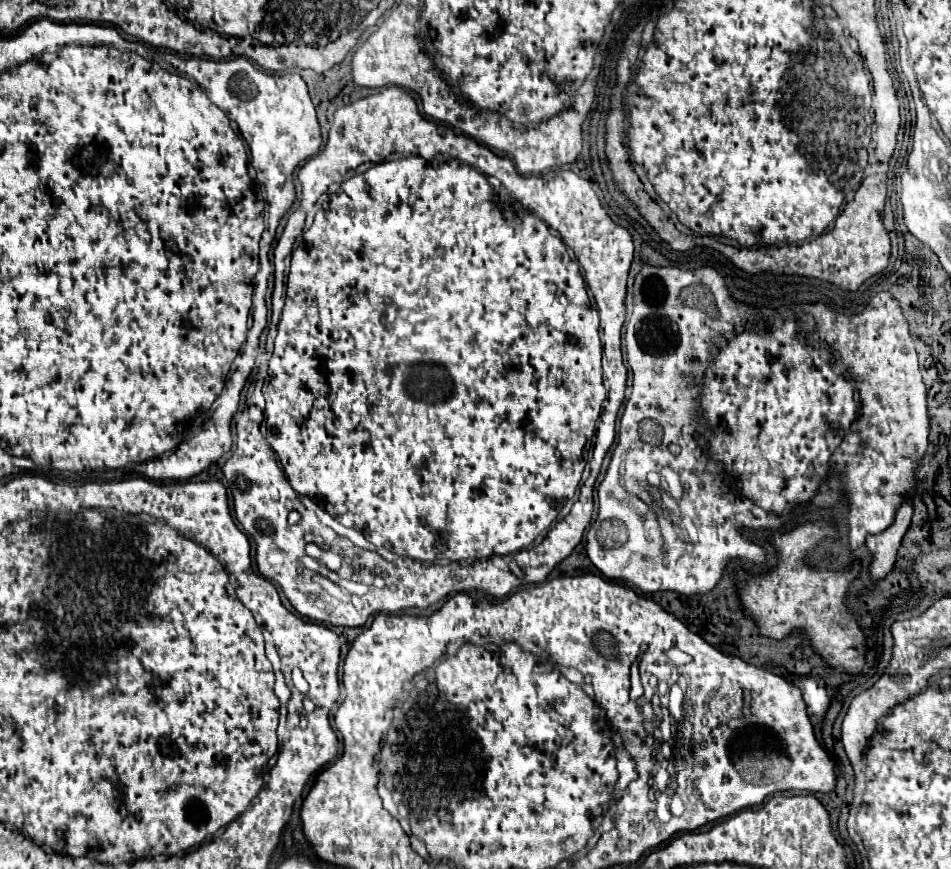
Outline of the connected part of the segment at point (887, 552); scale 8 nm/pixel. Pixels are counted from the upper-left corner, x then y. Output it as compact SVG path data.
M904 498L904 502L898 506L896 510L896 518L892 522L892 526L888 526L888 530L876 534L876 536L868 536L866 538L866 546L870 548L872 564L870 564L870 576L872 578L884 578L896 562L896 552L900 548L900 542L910 526L912 520L912 500Z

